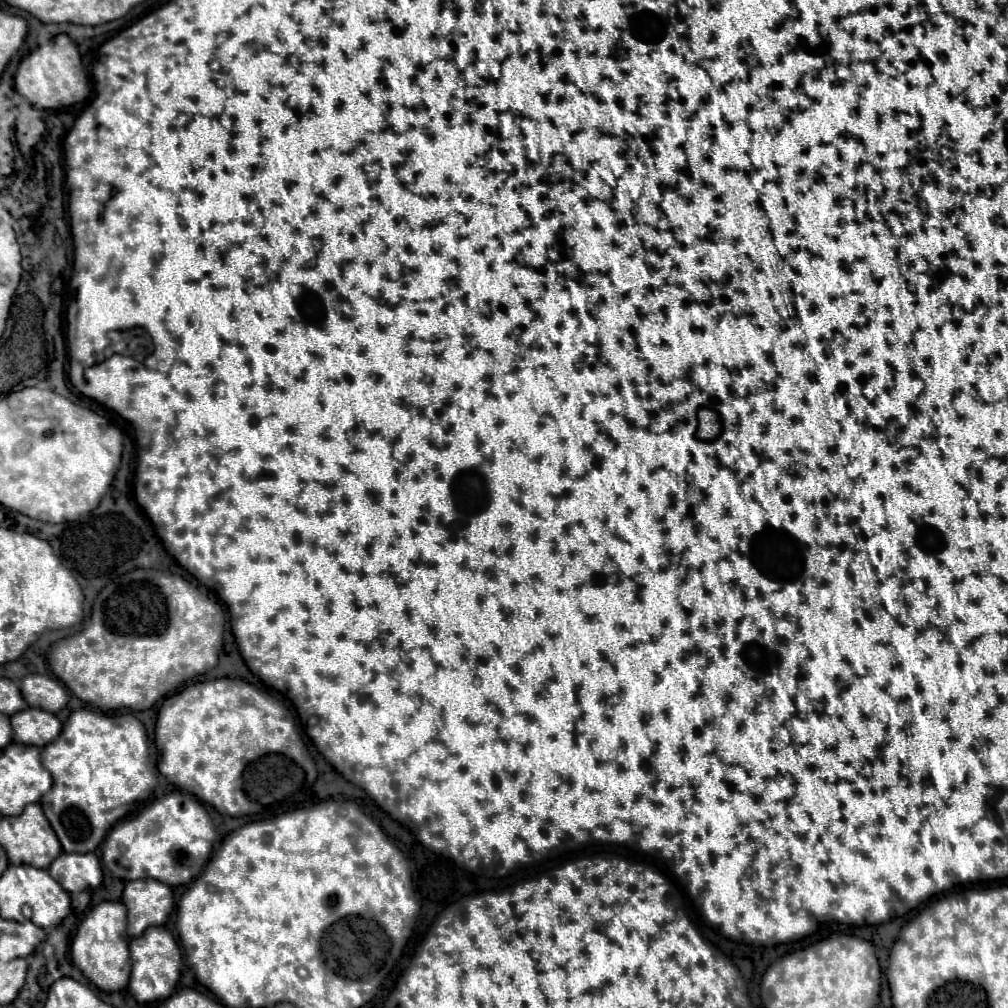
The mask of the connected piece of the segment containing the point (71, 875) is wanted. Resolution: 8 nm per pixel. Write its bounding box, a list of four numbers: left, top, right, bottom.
[48,853,102,893]

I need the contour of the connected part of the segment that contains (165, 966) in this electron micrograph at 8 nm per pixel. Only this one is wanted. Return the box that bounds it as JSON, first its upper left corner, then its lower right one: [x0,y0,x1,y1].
[128,927,182,1003]

